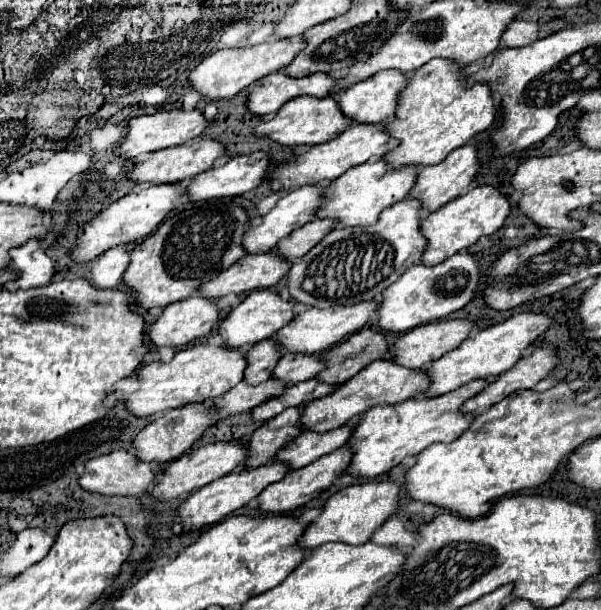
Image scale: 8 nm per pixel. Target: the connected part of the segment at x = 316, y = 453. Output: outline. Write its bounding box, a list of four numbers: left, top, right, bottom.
[276,424,354,468]

